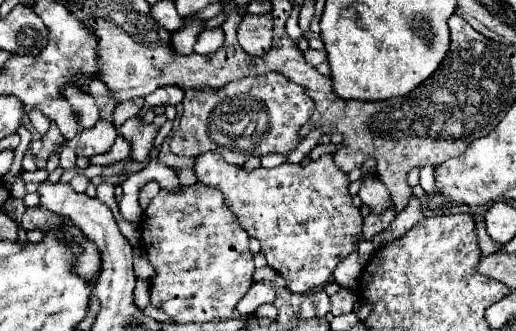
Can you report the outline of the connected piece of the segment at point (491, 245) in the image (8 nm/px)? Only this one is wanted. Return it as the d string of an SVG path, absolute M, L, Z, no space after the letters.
M472 215L474 221L476 221L476 235L478 235L478 245L482 249L484 255L492 255L500 249L500 245L496 241L492 241L484 229L484 217L482 215Z

